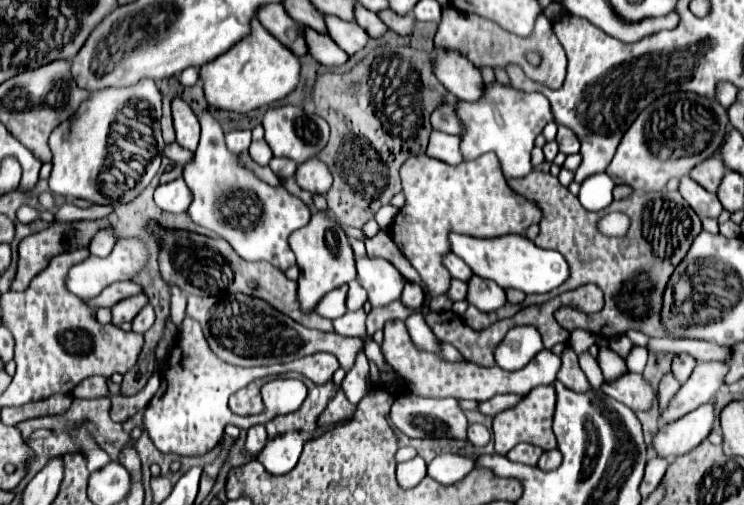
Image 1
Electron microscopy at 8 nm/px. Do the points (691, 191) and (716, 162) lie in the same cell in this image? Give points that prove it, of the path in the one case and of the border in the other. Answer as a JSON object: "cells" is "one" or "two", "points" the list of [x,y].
{"cells":"two","points":[[689,175],[690,178],[698,182],[698,184],[700,184],[702,188],[705,188],[708,192],[711,192],[712,194],[717,194]]}

